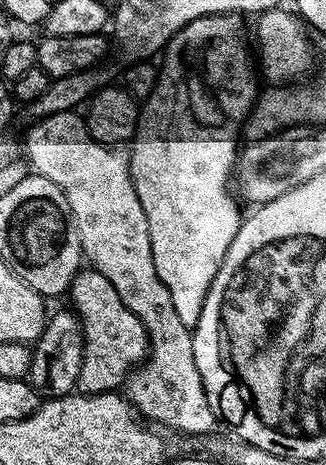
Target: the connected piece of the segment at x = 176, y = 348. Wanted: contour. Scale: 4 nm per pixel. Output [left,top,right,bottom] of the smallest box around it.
[23,114,219,436]

